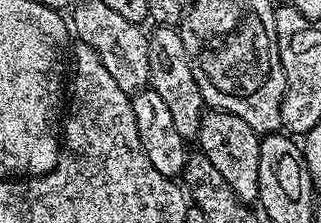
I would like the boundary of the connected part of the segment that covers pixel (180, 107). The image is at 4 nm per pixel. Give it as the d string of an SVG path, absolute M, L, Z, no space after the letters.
M161 25L148 33L148 50L150 51L150 87L158 91L162 103L170 110L170 119L174 123L174 131L186 139L199 134L200 117L206 111L202 91L198 91L198 83L190 71L190 61L186 55L186 47L180 38L179 28Z

